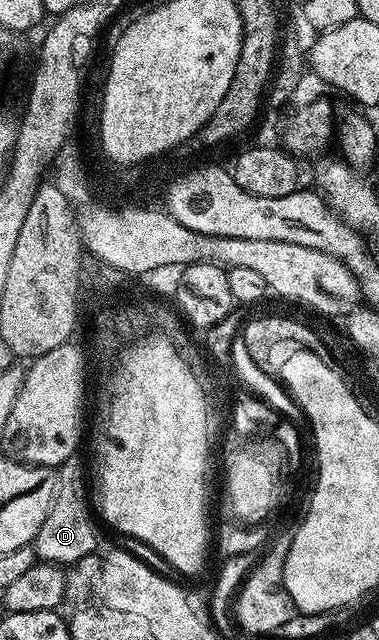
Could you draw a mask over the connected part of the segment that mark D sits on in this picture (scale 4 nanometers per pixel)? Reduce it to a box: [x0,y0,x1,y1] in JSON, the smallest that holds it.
[34,455,97,566]

